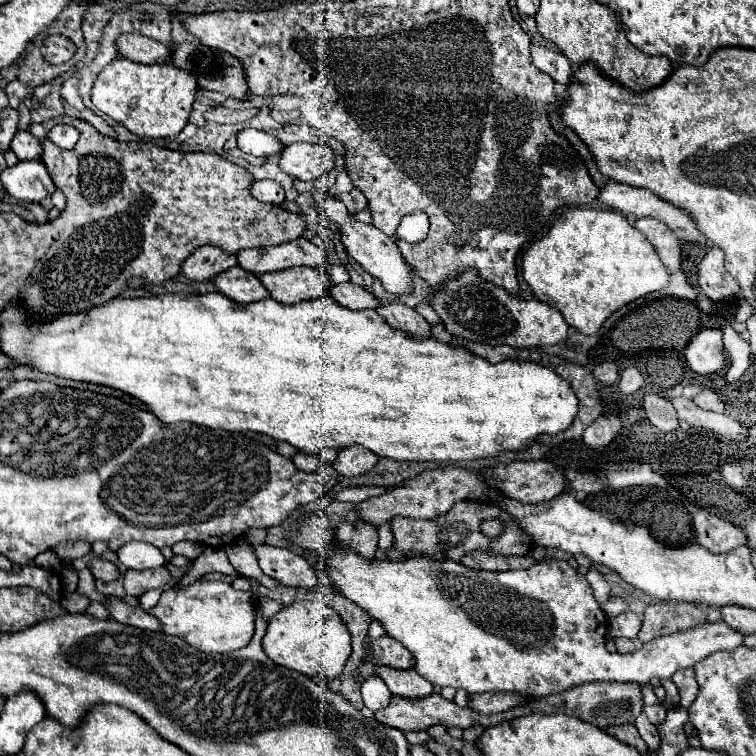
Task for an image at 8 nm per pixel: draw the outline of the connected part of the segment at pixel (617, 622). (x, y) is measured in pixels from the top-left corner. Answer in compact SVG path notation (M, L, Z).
M626 611L626 613L620 613L618 617L614 617L610 621L608 635L612 639L618 639L618 637L634 639L638 635L638 631L640 631L640 619L632 611Z

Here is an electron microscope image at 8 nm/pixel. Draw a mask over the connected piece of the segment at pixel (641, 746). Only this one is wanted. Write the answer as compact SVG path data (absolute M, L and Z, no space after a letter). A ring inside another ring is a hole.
M634 725L608 727L608 729L606 729L606 733L610 733L612 737L616 737L618 741L622 741L622 743L626 743L626 745L630 745L630 747L638 749L640 753L644 753L644 751L646 751L646 743L642 741L642 737L638 735L638 731L636 731L636 727L634 727Z

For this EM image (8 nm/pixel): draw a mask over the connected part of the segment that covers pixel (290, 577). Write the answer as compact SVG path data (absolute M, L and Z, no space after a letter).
M256 545L256 555L260 569L268 577L276 579L280 585L310 589L318 583L318 575L314 567L292 549Z

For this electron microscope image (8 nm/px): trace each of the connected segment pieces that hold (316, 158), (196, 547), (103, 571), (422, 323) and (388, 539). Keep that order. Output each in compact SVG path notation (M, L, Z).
M292 143L286 145L280 159L280 169L294 179L312 181L332 171L336 157L330 147L316 143Z
M176 543L172 547L172 551L176 555L184 555L190 561L196 561L200 557L200 553L202 553L202 545L200 543Z
M100 557L90 559L88 561L88 569L94 575L94 579L100 579L100 581L116 581L118 575L120 575L114 563L110 563L106 559L100 559Z
M386 303L386 305L380 305L376 311L394 329L410 331L416 337L428 337L430 335L430 323L424 317L420 317L412 307L408 307L404 303Z
M382 525L378 529L378 549L388 551L392 547L392 535L390 535L390 525Z

